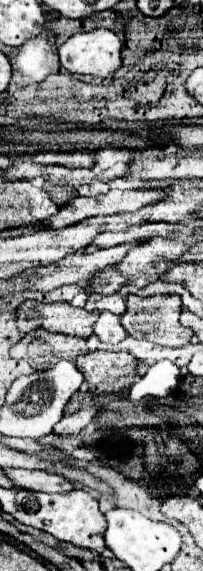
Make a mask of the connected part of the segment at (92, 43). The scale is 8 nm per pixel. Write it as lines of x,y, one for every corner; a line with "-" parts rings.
108,28
78,32
70,36
60,48
60,64
72,74
92,74
106,78
122,66
122,44

